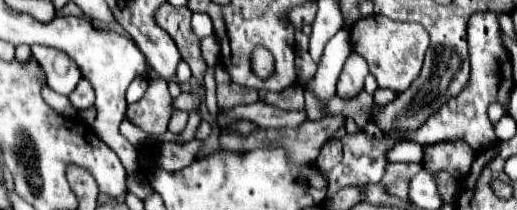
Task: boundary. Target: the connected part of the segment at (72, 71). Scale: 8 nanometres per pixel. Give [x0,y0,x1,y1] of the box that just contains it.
[32,45,82,95]

